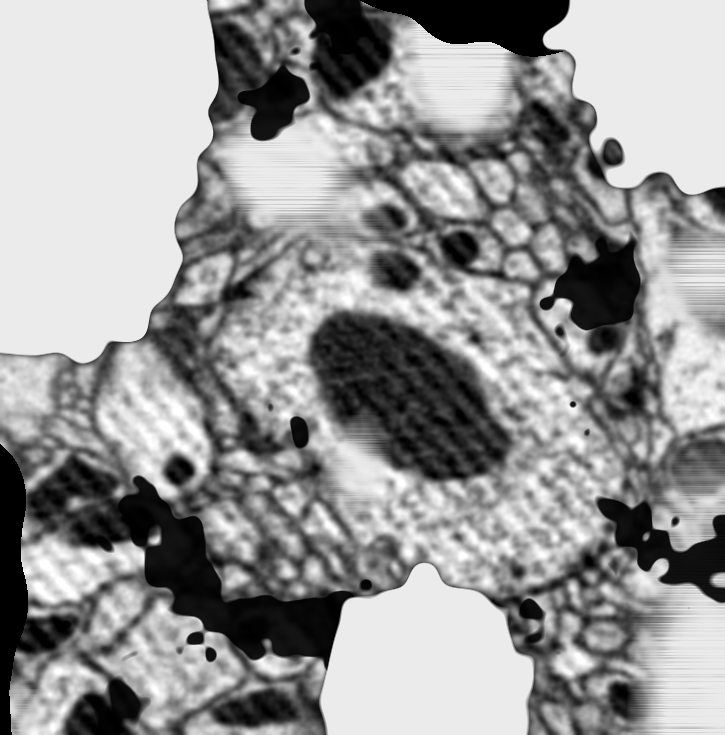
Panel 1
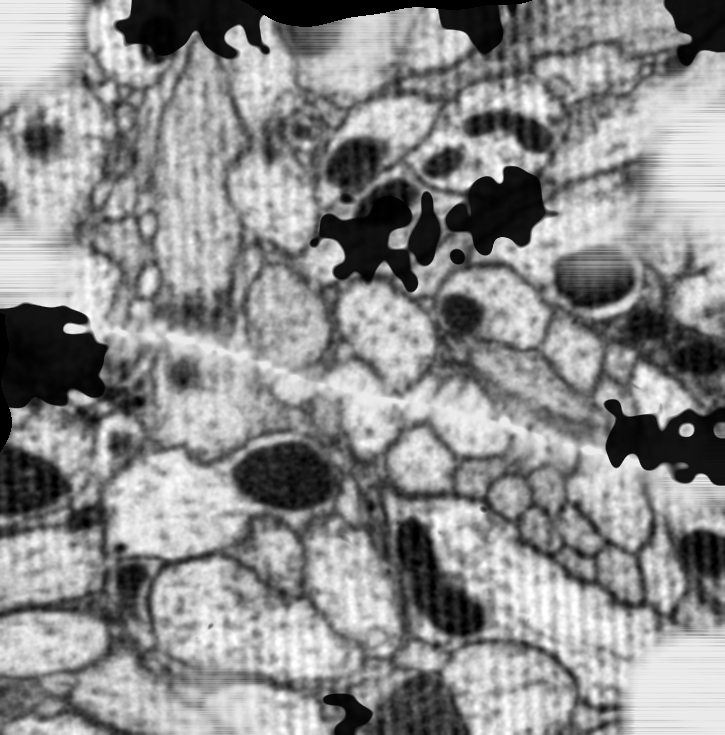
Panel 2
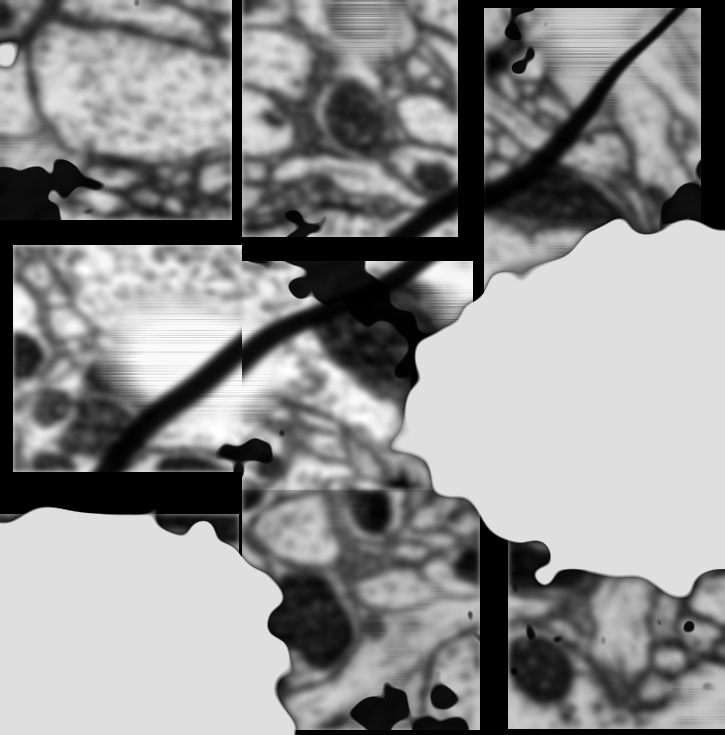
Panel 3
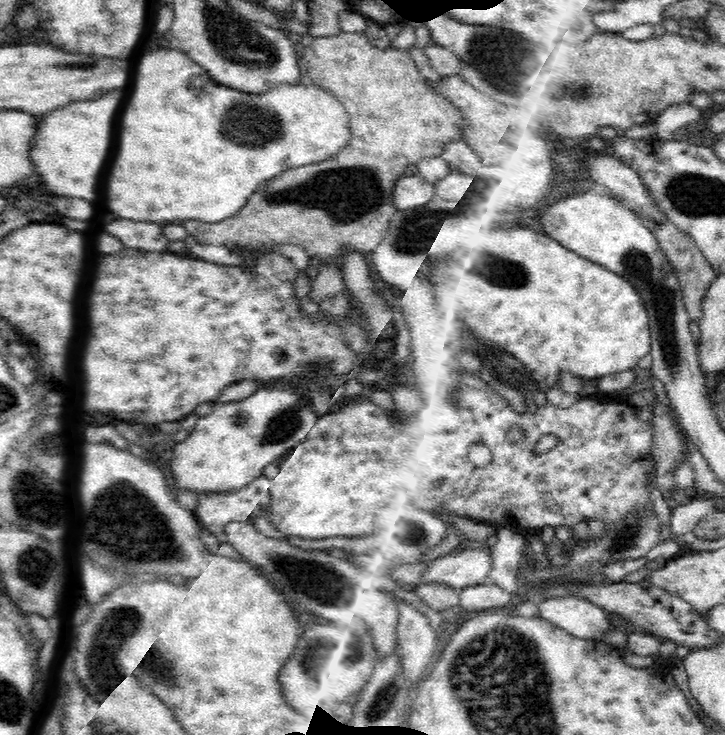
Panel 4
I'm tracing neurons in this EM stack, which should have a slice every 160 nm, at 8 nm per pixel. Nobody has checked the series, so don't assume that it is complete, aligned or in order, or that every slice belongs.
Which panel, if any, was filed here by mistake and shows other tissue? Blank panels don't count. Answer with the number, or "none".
2

